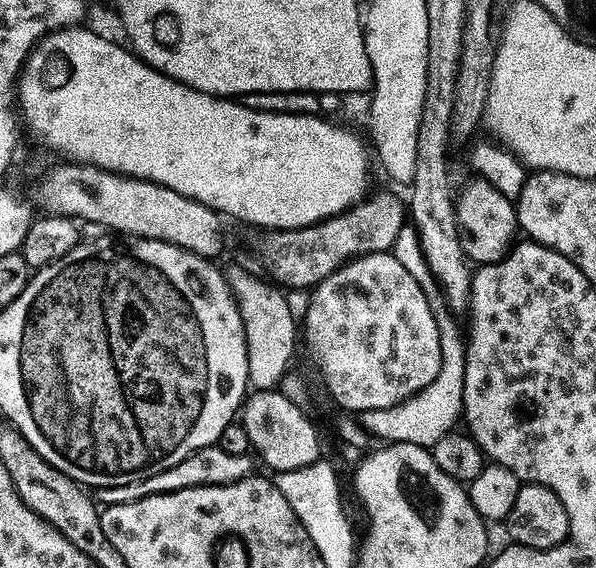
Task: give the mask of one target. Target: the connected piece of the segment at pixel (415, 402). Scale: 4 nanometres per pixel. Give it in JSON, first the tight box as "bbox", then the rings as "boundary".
{"bbox":[360,310,467,449],"boundary":[[[449,310],[437,312],[441,335],[442,369],[439,377],[427,389],[391,410],[368,410],[361,412],[360,422],[375,440],[385,444],[414,444],[433,449],[444,436],[451,434],[458,419],[463,416],[464,381],[466,380],[467,355],[465,338],[454,323]]]}

